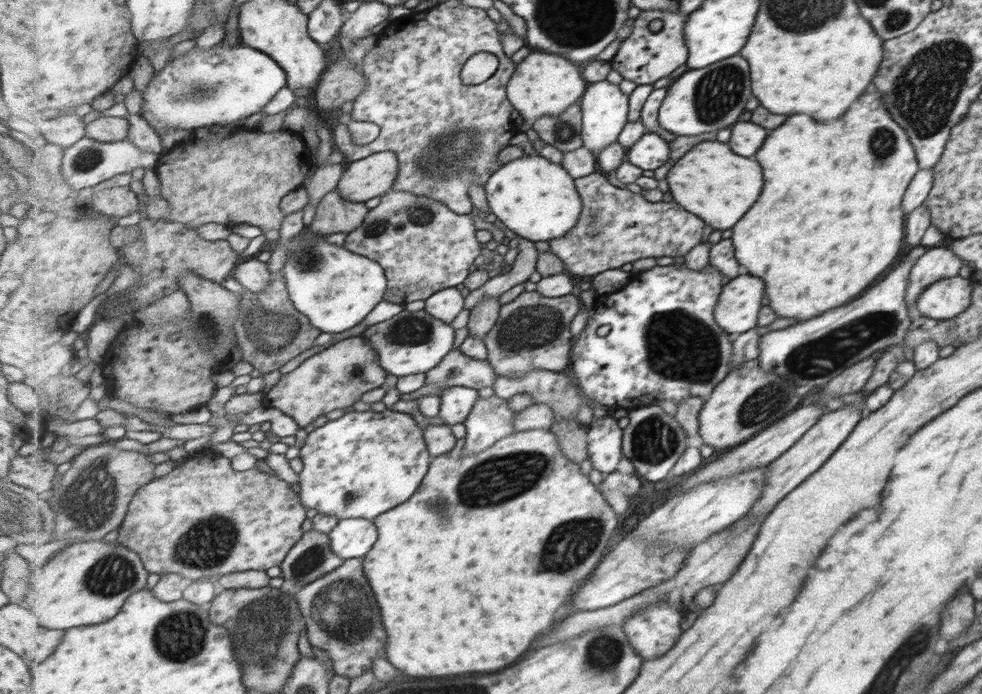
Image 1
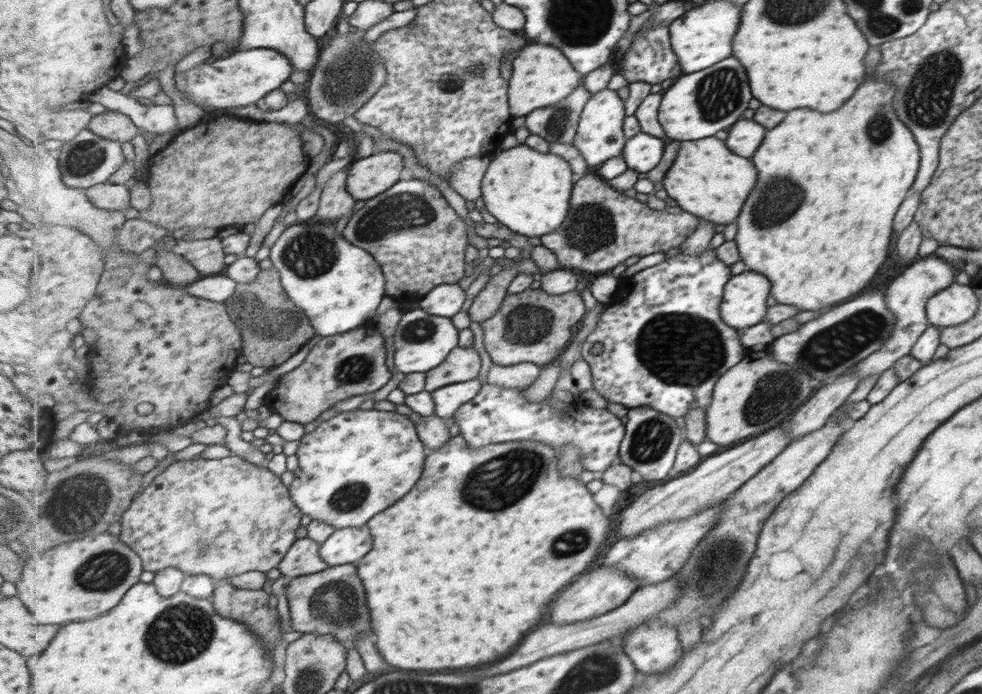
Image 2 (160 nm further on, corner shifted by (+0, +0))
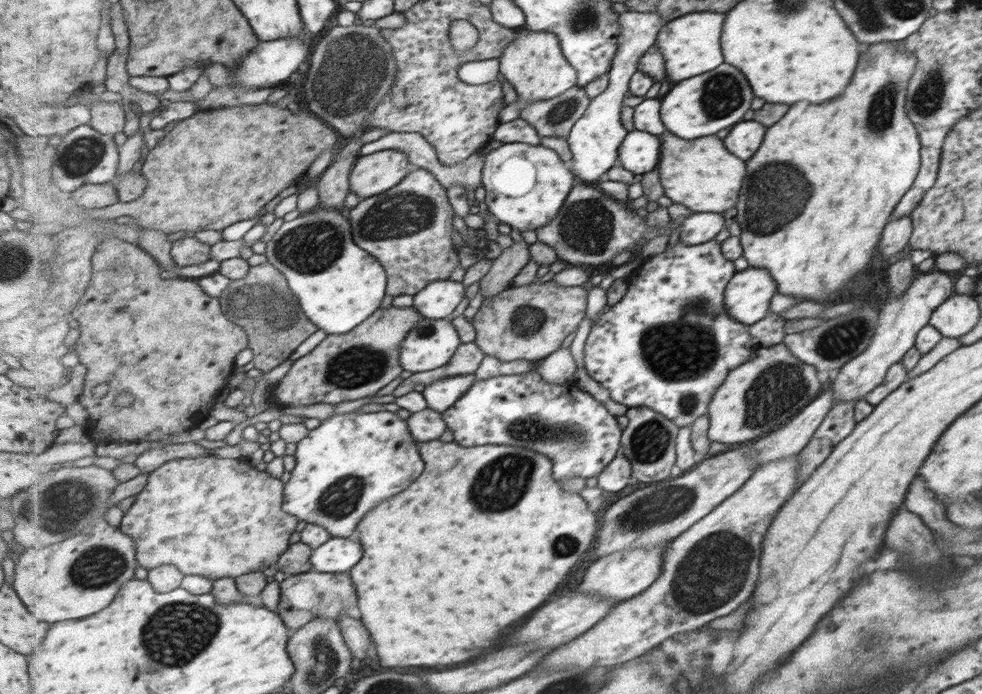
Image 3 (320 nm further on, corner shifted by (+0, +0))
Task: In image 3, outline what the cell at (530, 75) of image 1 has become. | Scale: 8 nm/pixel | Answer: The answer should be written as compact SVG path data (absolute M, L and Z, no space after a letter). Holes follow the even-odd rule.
M527 28L519 29L518 34L499 58L500 72L513 86L517 86L517 100L507 104L507 110L503 110L503 122L499 123L518 118L525 105L557 98L578 84L578 70L567 60L557 35L551 32L531 32Z

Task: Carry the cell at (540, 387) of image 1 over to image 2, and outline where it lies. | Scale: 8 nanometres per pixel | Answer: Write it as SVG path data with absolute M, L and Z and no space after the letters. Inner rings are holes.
M522 362L513 366L492 363L487 382L505 388L527 390L535 381L539 380L541 372L543 372L542 367L532 362Z

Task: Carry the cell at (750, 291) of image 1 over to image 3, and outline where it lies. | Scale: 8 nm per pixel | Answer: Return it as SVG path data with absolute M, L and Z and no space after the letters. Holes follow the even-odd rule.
M747 267L736 273L726 285L725 310L737 322L753 324L767 314L773 294L775 282L769 271Z

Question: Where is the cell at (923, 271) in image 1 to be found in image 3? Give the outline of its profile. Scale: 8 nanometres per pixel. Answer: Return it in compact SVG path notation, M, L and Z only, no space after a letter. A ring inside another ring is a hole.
M916 272L908 289L901 297L887 298L878 308L878 324L871 337L870 344L857 357L842 364L836 378L831 380L829 390L833 390L834 402L863 400L870 390L881 384L889 372L890 366L899 363L901 358L914 346L917 334L923 326L929 324L933 313L947 298L951 297L954 284L949 276L935 272Z

